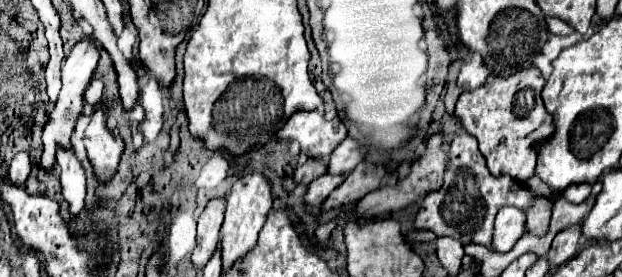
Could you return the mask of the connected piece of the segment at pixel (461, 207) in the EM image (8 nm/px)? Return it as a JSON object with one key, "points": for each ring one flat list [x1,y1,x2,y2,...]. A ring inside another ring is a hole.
{"points":[[470,134,456,136,450,144,450,168,444,180,444,186,432,194,428,194,416,214,414,228,416,230,432,230,436,236,450,236,460,240,462,244,474,242,490,248,494,216,502,206,516,206,528,212,528,232,544,234,548,230,552,200,534,196,524,184,516,182,510,176,492,176,486,168,486,158,478,150,478,142]]}

